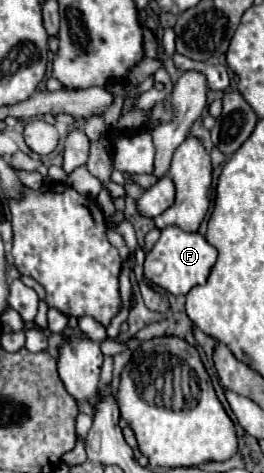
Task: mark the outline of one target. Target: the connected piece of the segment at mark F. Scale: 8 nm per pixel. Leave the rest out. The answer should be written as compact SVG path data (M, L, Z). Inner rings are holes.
M168 226L162 230L160 240L154 244L154 248L148 252L144 260L144 276L152 284L164 288L174 296L186 296L194 286L202 286L208 280L214 262L216 262L216 248L210 246L204 236L200 236L198 232L188 234L176 226ZM154 268L162 268L162 272Z

